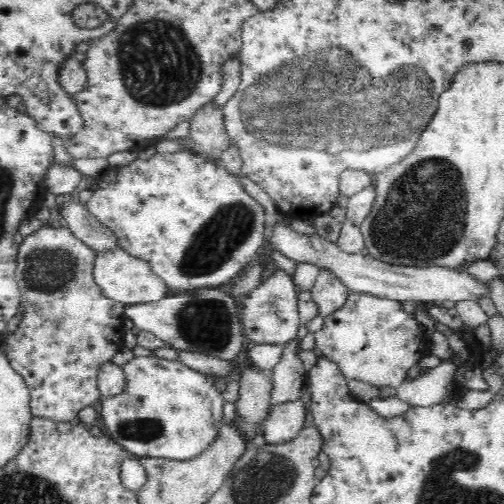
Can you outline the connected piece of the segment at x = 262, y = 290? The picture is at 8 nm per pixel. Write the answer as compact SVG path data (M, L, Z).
M275 265L272 272L261 280L261 284L240 301L240 322L244 324L244 331L249 340L283 348L291 341L295 341L301 321L297 311L299 301L296 296L290 274L284 268Z

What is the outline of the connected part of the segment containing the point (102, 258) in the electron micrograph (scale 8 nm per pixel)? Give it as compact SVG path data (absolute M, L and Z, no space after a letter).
M118 247L93 251L91 280L100 289L102 296L125 306L160 300L168 291L161 280L152 274L147 262L126 254Z

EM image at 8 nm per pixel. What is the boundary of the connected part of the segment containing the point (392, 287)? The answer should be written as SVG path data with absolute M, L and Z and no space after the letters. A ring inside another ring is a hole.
M284 222L275 224L272 230L271 242L281 254L292 262L304 262L315 266L319 271L327 270L351 292L366 293L377 297L388 297L403 302L409 300L417 304L427 301L443 301L446 304L460 299L475 299L478 293L485 290L482 282L472 280L456 268L443 266L416 266L390 264L361 252L346 252L336 243L322 239L316 234L304 235L298 233Z

